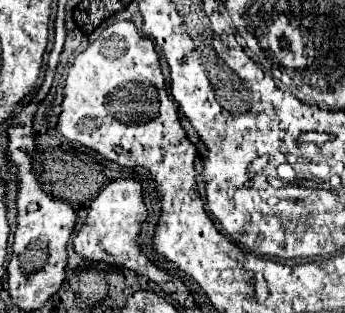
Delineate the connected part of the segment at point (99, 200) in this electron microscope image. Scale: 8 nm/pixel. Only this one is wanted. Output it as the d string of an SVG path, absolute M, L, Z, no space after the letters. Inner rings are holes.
M117 179L117 181L109 183L91 201L87 219L73 239L73 249L79 257L93 259L93 261L103 261L103 263L109 263L109 265L127 267L127 269L131 269L139 275L147 275L151 281L165 287L167 281L175 281L173 277L183 277L183 275L179 275L181 271L171 271L173 267L167 267L167 271L163 273L161 269L151 265L151 261L139 251L135 239L139 235L139 227L145 221L145 217L147 217L147 209L143 205L143 197L141 197L141 183L135 181L135 179ZM163 277L165 277L165 283L161 283Z

